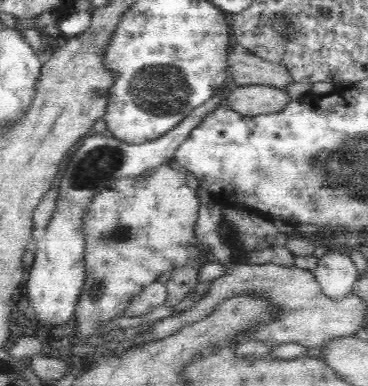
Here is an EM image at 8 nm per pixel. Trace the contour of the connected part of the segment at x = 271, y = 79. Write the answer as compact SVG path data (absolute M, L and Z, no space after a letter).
M239 44L227 53L228 80L230 86L268 85L286 88L292 82L286 67L264 58L256 57Z

